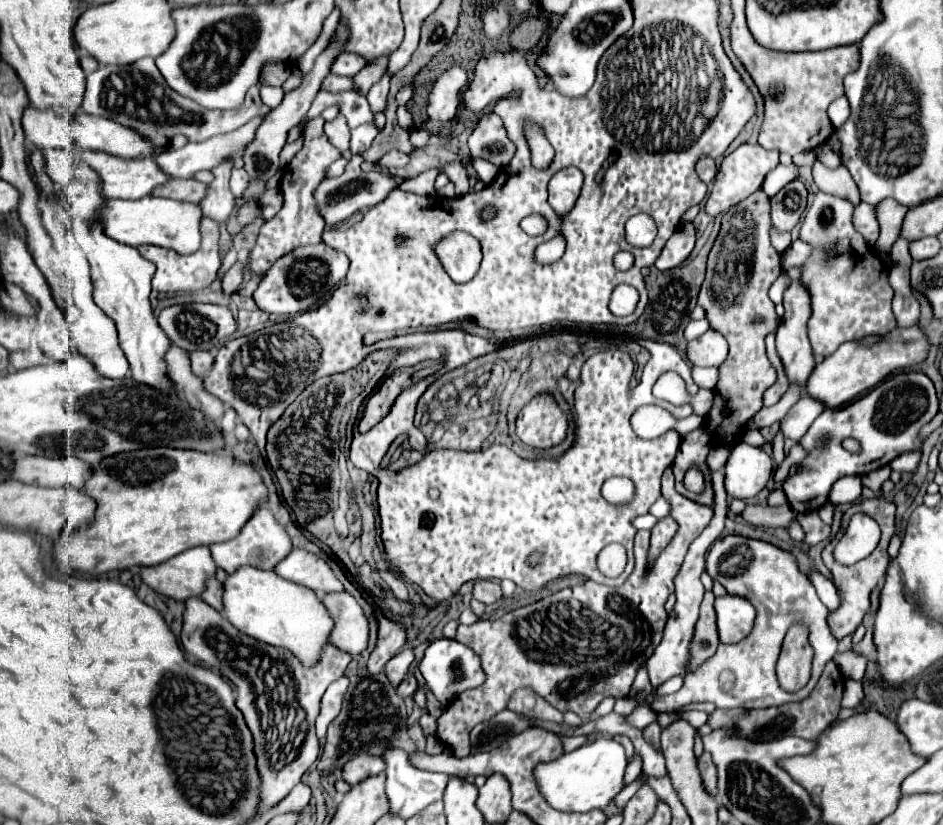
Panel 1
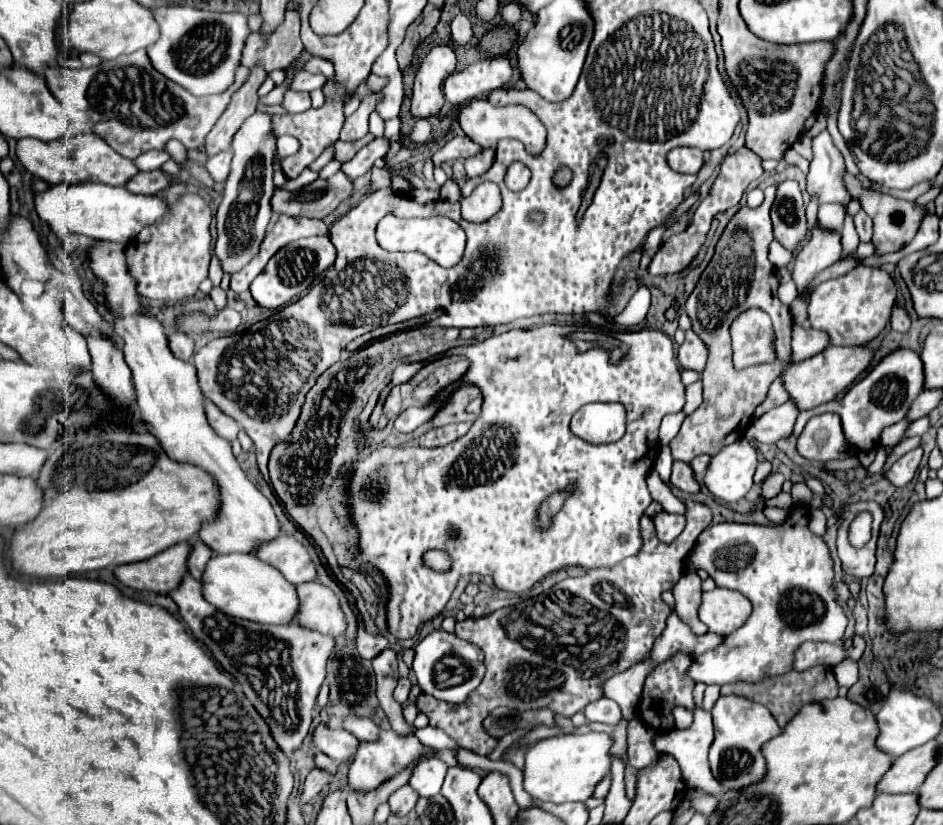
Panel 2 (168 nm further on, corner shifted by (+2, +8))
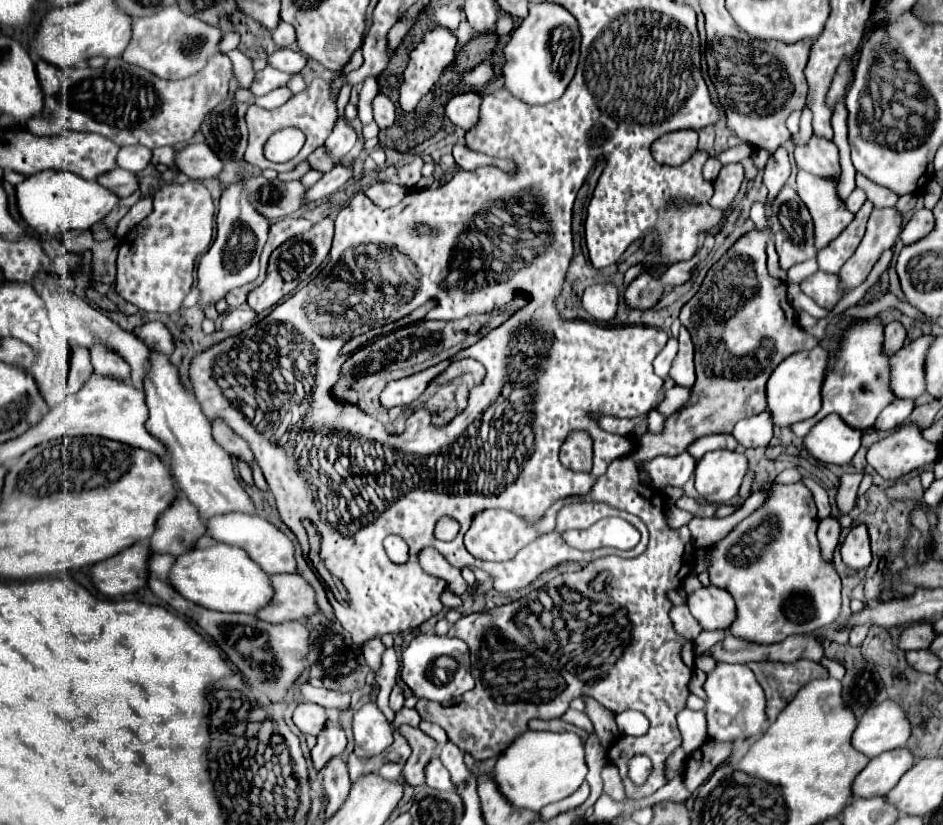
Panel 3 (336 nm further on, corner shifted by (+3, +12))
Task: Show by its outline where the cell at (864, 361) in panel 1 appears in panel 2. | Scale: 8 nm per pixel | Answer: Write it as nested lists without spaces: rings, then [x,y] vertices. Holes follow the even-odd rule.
[[[828,346],[826,350],[822,350],[812,358],[806,358],[802,362],[792,362],[782,374],[782,384],[798,410],[810,410],[834,400],[844,388],[848,388],[868,368],[872,354],[874,354],[872,350],[858,346],[848,346],[848,348]]]

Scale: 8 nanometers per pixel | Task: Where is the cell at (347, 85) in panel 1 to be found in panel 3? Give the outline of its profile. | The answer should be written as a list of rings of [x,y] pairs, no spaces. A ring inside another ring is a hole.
[[[267,66],[263,72],[259,72],[259,74],[255,76],[255,82],[253,82],[253,86],[251,86],[251,92],[253,92],[255,96],[269,94],[269,92],[275,90],[275,88],[287,86],[291,78],[293,78],[291,74],[281,72],[281,70],[277,70],[277,68],[273,68],[273,66]]]

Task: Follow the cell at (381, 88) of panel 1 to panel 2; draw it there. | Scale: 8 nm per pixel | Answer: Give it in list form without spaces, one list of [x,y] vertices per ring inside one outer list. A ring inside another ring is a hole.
[[[376,92],[376,94],[370,94],[370,96],[366,96],[362,100],[360,108],[350,118],[346,118],[344,128],[340,132],[340,140],[356,142],[356,140],[360,140],[360,138],[364,138],[368,134],[368,116],[370,116],[370,112],[374,110],[374,106],[376,106],[376,102],[380,98],[382,96]]]

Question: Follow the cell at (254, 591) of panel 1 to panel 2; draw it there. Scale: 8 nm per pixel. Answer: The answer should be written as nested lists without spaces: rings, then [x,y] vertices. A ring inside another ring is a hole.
[[[234,552],[226,556],[212,556],[200,582],[206,602],[234,618],[260,624],[288,624],[298,610],[296,588],[274,566],[258,560],[254,554]]]

